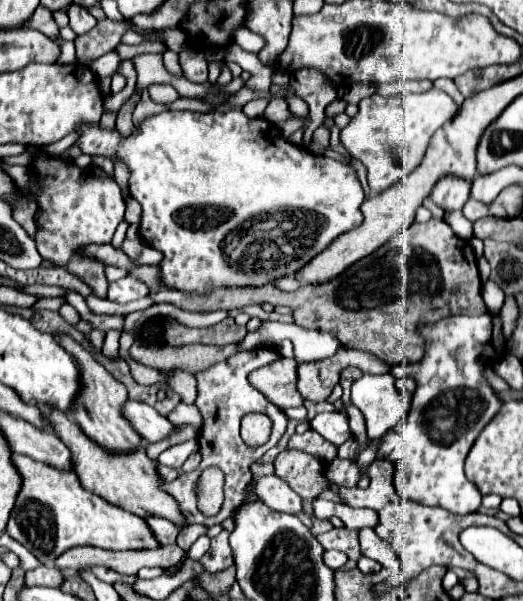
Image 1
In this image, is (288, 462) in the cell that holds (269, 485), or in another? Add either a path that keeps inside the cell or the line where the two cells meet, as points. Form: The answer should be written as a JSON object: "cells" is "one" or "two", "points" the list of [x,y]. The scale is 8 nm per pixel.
{"cells":"two","points":[[274,474],[286,482],[296,494],[300,495],[300,498],[302,498],[302,511]]}

